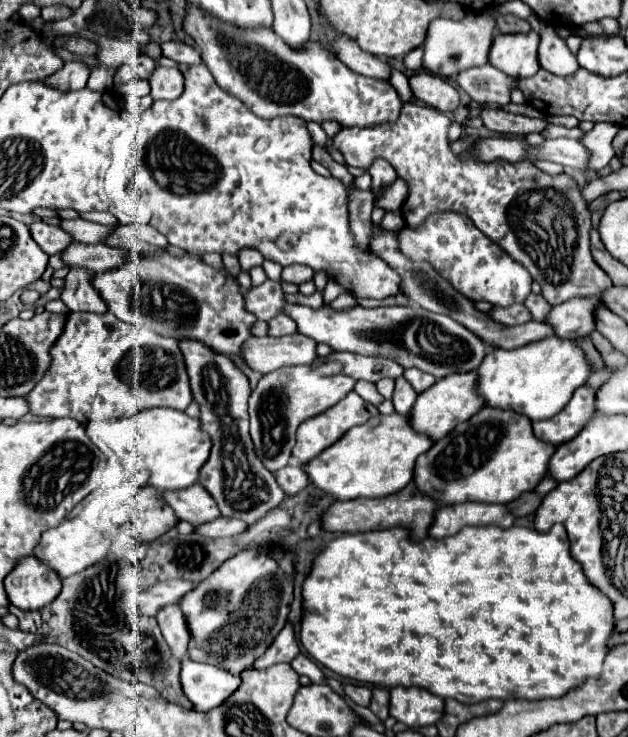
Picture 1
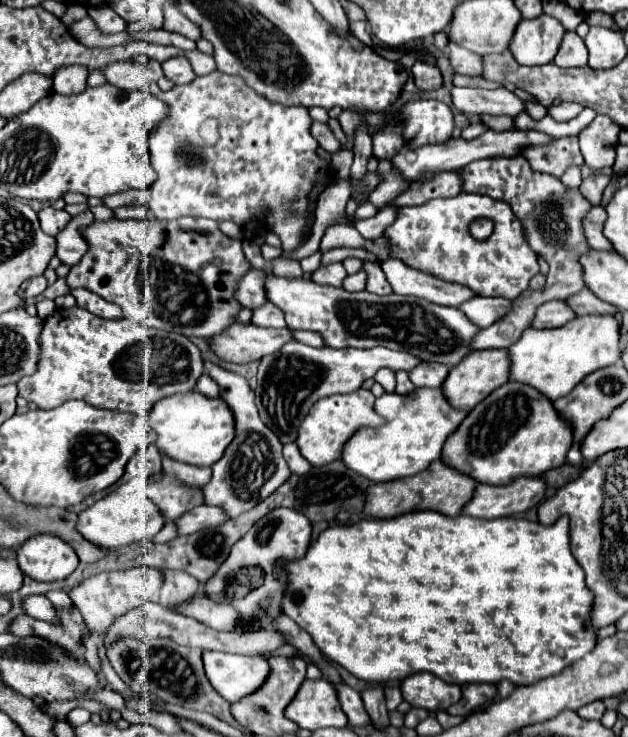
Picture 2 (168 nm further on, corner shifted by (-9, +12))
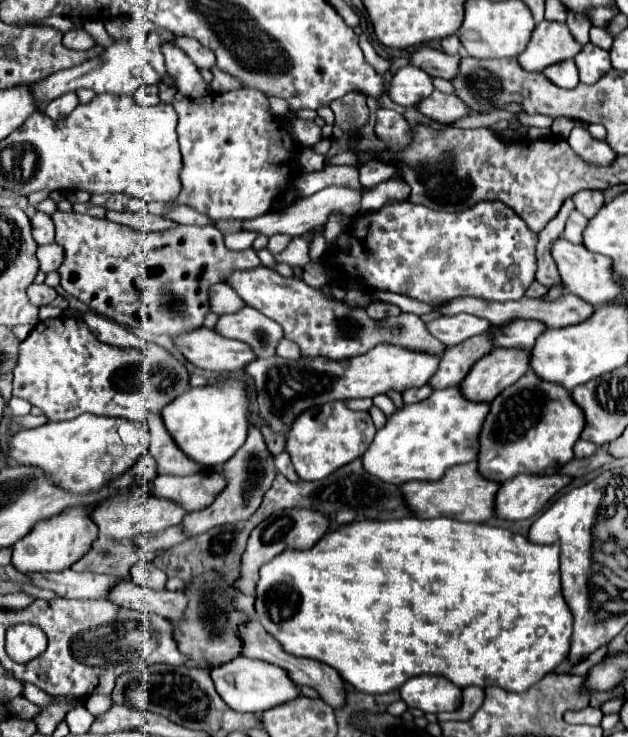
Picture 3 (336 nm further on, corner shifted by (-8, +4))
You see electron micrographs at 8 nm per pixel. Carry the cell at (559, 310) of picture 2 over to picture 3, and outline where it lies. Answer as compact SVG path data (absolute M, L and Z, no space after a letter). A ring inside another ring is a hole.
M513 320L507 328L495 332L495 346L501 348L533 348L537 336L541 336L547 326L539 320Z

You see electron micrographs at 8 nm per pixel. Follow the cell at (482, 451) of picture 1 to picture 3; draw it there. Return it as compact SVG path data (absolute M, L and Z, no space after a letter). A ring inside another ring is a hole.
M531 370L523 374L523 378L505 388L493 402L491 410L485 416L485 422L479 432L479 452L477 452L477 470L483 478L491 482L505 482L515 478L517 474L535 474L535 476L549 476L557 472L563 464L567 464L573 458L573 444L579 440L579 434L583 430L583 412L575 408L575 402L571 400L569 392L563 392L563 388L555 388L555 384L543 384Z

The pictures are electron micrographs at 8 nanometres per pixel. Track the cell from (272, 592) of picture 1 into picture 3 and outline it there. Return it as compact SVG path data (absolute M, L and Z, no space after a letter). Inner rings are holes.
M279 510L273 516L269 516L267 520L263 520L257 528L253 528L249 540L247 540L247 548L241 556L241 574L235 580L235 588L243 594L255 594L255 586L259 580L259 568L263 564L267 564L271 558L279 556L279 552L285 550L309 550L327 530L327 518L319 512L307 512L307 510Z

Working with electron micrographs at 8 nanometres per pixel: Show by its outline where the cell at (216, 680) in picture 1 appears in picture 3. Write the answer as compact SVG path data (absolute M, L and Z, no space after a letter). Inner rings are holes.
M239 656L227 664L219 664L219 666L211 668L211 678L213 678L217 694L235 712L253 712L253 714L265 712L273 706L293 700L299 694L299 688L293 684L293 680L287 676L287 672L279 670L273 664L267 664L261 660L251 660L245 656Z

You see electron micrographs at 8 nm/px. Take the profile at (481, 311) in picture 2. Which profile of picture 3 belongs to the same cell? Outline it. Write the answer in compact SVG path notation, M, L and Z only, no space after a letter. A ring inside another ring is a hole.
M457 314L457 316L437 316L435 320L427 322L427 328L431 328L431 334L439 340L443 340L443 344L447 344L447 348L461 344L463 340L481 334L489 328L489 320L483 320L479 316L471 316L471 314Z

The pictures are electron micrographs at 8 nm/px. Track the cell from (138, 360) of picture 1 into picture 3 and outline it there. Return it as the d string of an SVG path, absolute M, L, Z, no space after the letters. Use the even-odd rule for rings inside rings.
M59 316L37 322L31 334L19 346L19 362L13 372L13 396L19 396L41 408L49 420L69 420L91 412L97 416L117 416L137 422L145 420L149 412L157 414L163 406L173 402L189 388L187 368L169 350L157 344L147 344L145 350L103 344L89 332L83 320L73 316Z

